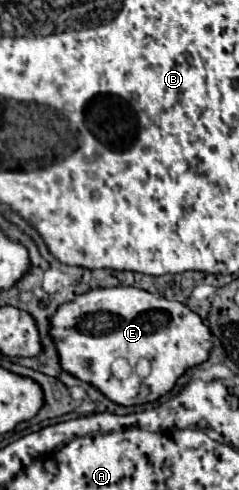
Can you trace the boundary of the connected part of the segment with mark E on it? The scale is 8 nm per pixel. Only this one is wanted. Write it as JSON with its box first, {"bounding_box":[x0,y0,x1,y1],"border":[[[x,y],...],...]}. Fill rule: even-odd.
{"bounding_box":[50,287,210,405],"border":[[[106,287],[106,289],[92,289],[84,295],[74,297],[68,303],[58,305],[54,315],[50,317],[50,335],[58,337],[56,341],[56,351],[60,365],[66,373],[74,375],[80,381],[90,383],[96,387],[100,393],[104,393],[112,403],[116,405],[142,405],[156,401],[158,397],[166,395],[176,379],[192,365],[202,363],[208,357],[210,351],[210,331],[202,323],[200,315],[190,311],[188,307],[168,301],[160,295],[152,295],[144,289],[136,287]],[[116,359],[126,359],[128,365],[132,367],[130,377],[118,379],[112,375],[112,363]],[[140,361],[146,361],[150,365],[146,375],[140,375],[136,365]]]}

